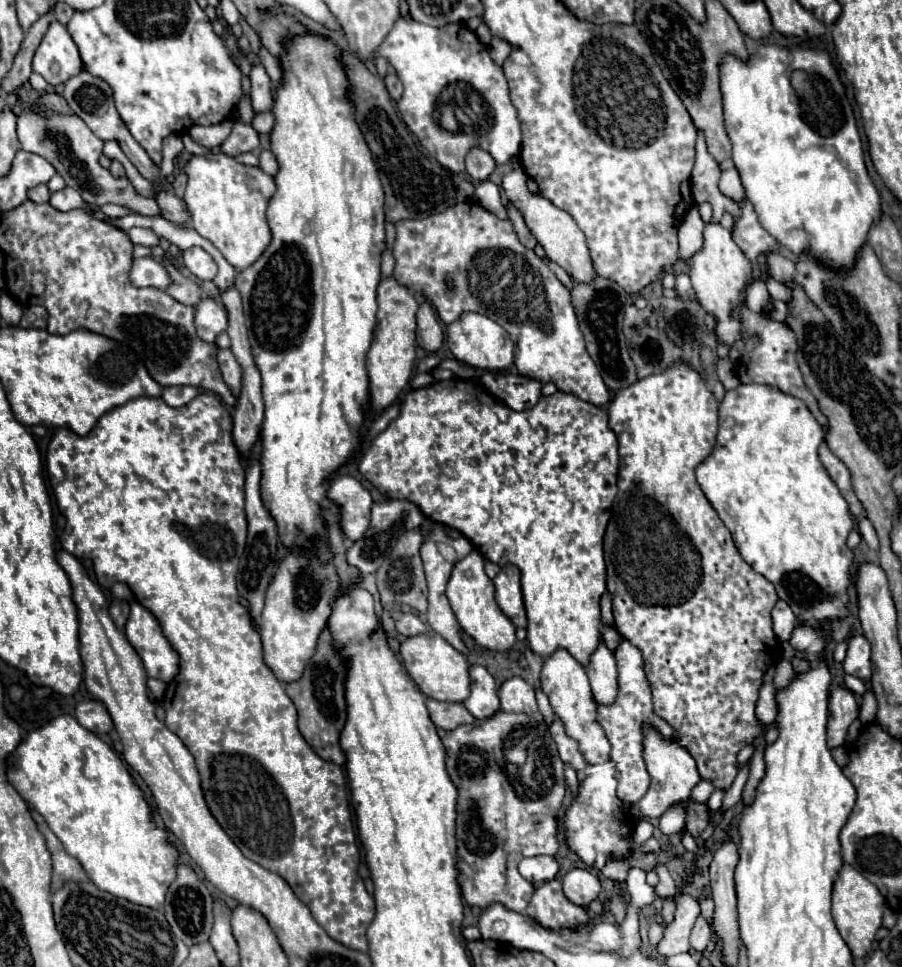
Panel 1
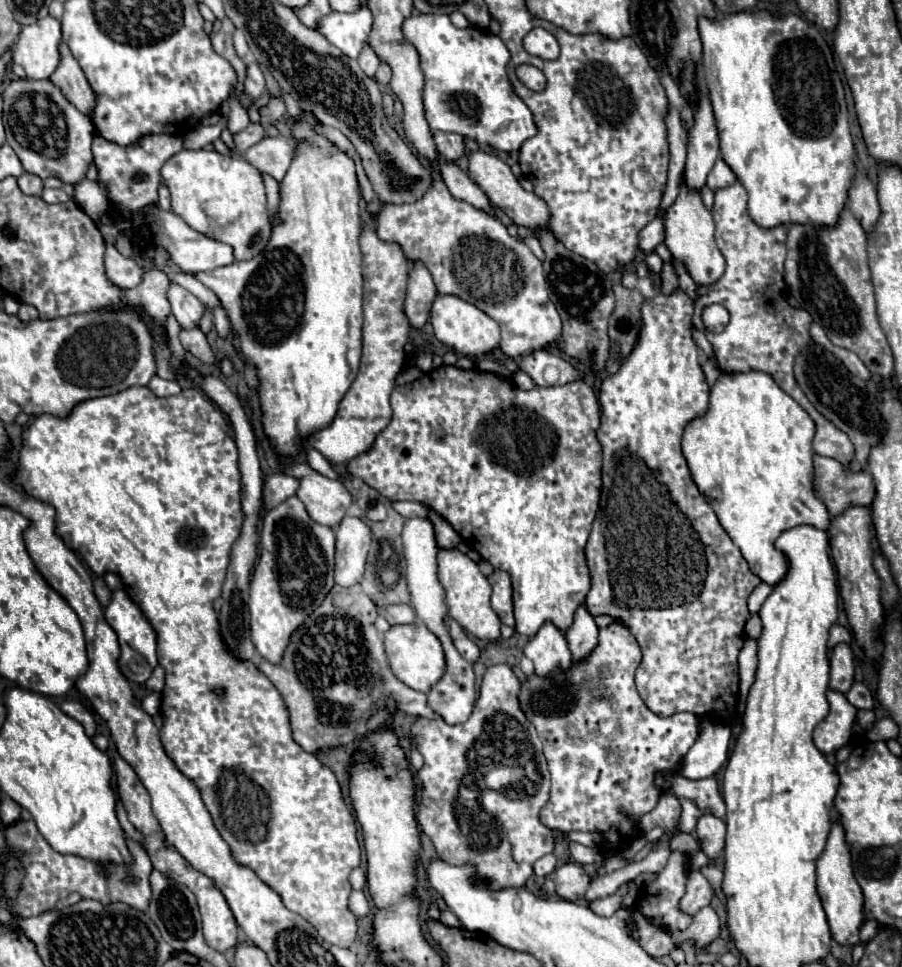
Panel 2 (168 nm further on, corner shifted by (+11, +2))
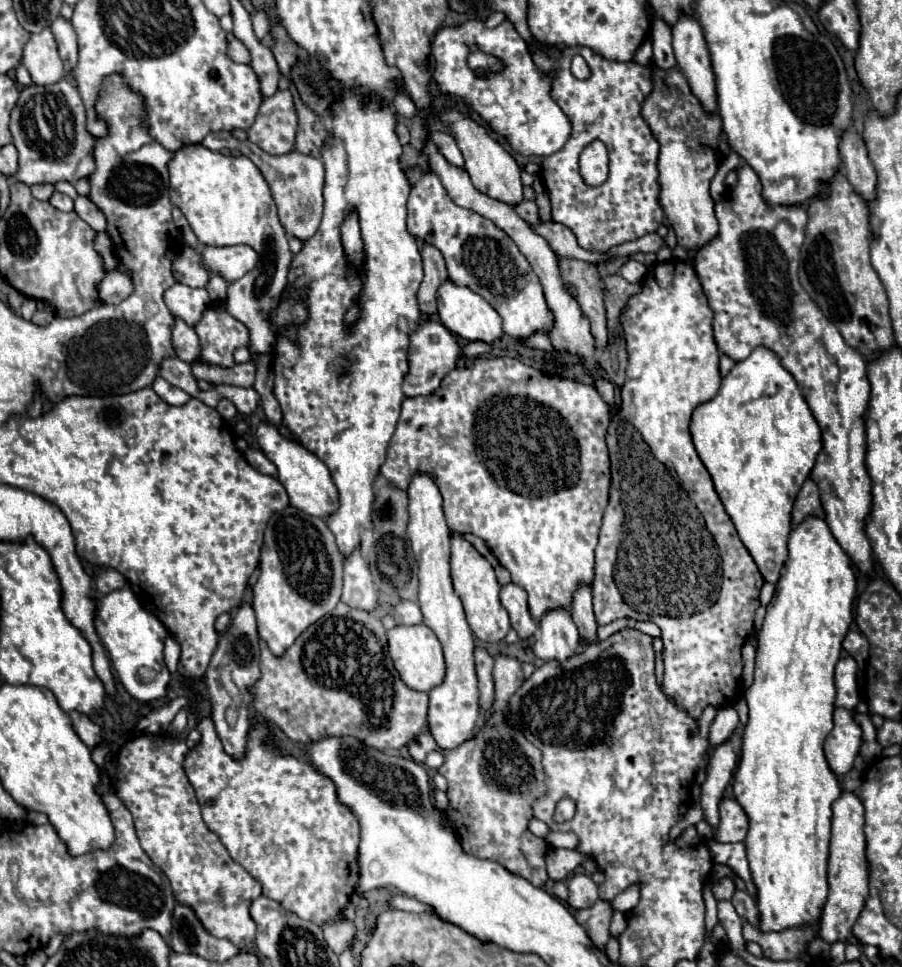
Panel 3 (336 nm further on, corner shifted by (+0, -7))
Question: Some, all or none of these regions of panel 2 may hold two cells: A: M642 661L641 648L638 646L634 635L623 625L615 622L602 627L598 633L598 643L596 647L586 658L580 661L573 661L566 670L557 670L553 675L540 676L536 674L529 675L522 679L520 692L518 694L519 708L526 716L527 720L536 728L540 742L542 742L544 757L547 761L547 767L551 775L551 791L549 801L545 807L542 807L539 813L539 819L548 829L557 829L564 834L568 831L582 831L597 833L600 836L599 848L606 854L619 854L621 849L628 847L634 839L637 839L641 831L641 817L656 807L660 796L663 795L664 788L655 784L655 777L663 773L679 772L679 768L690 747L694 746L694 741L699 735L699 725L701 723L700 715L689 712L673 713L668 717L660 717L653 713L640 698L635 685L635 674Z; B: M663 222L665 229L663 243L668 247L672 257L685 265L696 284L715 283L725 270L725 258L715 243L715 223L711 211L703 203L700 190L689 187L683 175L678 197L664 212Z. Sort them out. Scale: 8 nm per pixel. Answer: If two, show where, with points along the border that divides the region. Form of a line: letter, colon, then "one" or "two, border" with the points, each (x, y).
A: one
B: one

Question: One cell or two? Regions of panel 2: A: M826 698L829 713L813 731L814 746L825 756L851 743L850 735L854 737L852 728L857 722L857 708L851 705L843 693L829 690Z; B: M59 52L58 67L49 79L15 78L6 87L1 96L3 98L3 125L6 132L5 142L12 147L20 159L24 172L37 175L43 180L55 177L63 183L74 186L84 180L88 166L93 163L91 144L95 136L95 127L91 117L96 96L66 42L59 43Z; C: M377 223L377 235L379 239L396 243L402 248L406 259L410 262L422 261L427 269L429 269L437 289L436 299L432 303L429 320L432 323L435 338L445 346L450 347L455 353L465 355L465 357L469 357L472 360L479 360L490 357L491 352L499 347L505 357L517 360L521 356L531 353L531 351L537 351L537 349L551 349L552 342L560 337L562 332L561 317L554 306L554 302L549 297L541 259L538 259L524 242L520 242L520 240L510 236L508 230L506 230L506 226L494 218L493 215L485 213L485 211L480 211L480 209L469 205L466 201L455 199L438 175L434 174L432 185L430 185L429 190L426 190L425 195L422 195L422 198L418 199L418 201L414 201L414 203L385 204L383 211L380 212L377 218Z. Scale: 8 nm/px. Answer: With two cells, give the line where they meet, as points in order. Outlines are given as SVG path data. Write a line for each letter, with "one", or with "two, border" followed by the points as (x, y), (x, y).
A: one
B: two, border (49, 78), (82, 113), (90, 117)
C: two, border (437, 293), (455, 294), (485, 311), (497, 323), (500, 329), (499, 346)

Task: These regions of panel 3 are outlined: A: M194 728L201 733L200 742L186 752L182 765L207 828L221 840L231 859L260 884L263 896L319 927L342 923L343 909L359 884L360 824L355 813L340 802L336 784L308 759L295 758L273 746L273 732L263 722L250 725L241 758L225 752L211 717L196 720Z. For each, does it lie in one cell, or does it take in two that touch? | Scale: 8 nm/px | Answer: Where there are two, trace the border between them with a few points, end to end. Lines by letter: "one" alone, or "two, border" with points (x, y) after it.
A: one

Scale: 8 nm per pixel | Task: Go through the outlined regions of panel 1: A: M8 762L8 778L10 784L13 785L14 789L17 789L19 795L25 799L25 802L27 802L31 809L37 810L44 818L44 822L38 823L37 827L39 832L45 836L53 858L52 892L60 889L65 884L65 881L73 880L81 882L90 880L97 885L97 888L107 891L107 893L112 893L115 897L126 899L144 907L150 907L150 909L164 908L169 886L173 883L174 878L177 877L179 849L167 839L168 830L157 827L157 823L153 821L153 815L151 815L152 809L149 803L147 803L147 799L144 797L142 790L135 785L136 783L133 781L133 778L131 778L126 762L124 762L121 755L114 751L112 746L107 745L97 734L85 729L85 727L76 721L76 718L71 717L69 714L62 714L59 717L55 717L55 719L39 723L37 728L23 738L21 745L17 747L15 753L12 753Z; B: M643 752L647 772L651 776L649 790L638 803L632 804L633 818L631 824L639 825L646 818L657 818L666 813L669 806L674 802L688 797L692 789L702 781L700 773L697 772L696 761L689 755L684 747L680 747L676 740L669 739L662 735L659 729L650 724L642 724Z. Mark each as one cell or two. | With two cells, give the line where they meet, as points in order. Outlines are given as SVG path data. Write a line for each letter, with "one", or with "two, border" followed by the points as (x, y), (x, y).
A: two, border (44, 822), (64, 849), (80, 864), (88, 879)
B: one

